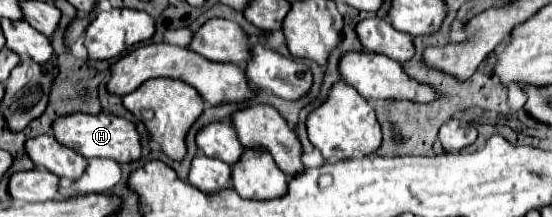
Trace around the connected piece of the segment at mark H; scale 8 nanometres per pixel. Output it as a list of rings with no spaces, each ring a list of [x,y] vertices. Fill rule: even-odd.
[[[113,114],[63,116],[63,120],[55,124],[53,134],[63,146],[79,152],[85,158],[111,158],[115,162],[135,162],[141,158],[141,136],[135,124]]]

